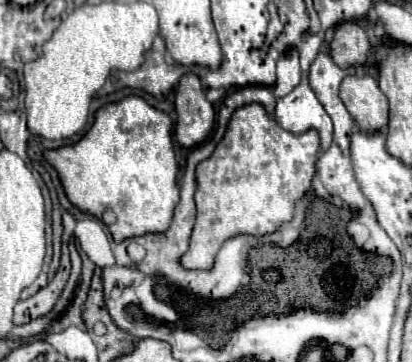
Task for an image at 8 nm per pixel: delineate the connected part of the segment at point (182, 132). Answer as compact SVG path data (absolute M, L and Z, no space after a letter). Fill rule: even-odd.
M195 73L181 77L175 95L175 111L175 139L183 147L195 147L209 137L215 123L215 109L207 101L205 87Z

